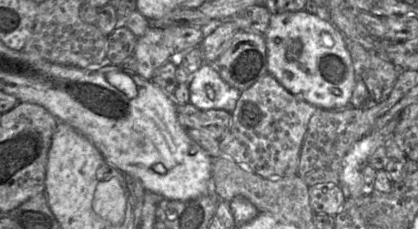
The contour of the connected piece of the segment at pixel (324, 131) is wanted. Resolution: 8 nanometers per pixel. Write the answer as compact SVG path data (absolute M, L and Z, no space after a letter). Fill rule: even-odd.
M387 101L372 103L362 107L345 107L338 110L317 110L311 117L300 151L298 175L312 187L319 184L339 185L342 160L352 145L368 134L379 117L387 112Z

